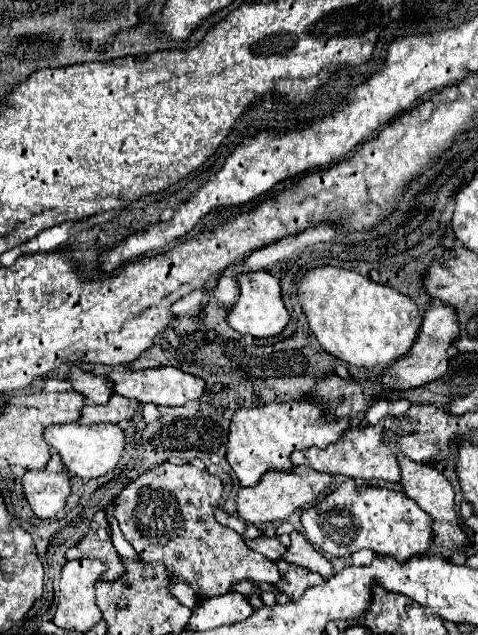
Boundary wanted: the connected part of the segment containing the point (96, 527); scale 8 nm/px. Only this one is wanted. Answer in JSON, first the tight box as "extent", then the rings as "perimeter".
{"extent":[66,511,122,581],"perimeter":[[[96,511],[94,517],[90,519],[90,529],[88,533],[78,541],[78,545],[70,547],[66,551],[66,559],[76,559],[76,557],[96,557],[106,565],[106,575],[102,579],[114,581],[122,575],[122,565],[118,559],[116,549],[110,543],[110,527],[106,521],[104,511]]]}

